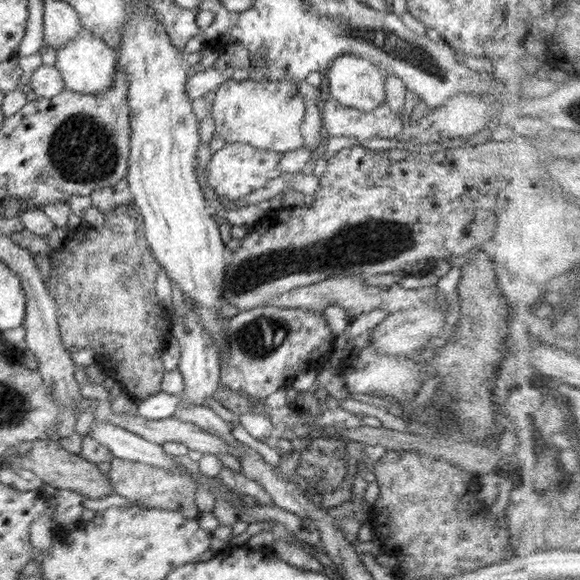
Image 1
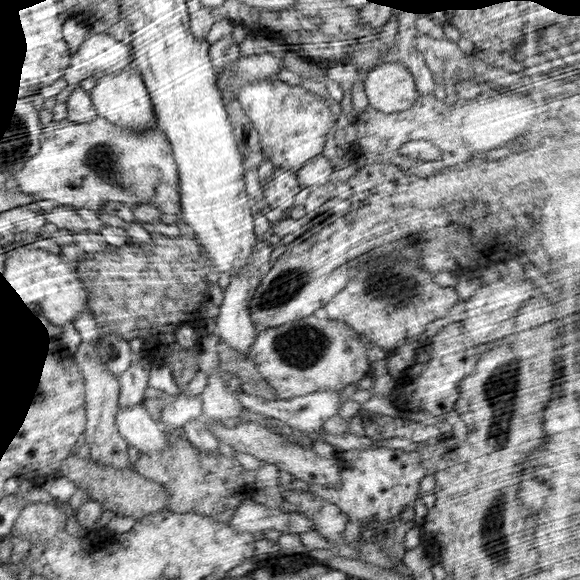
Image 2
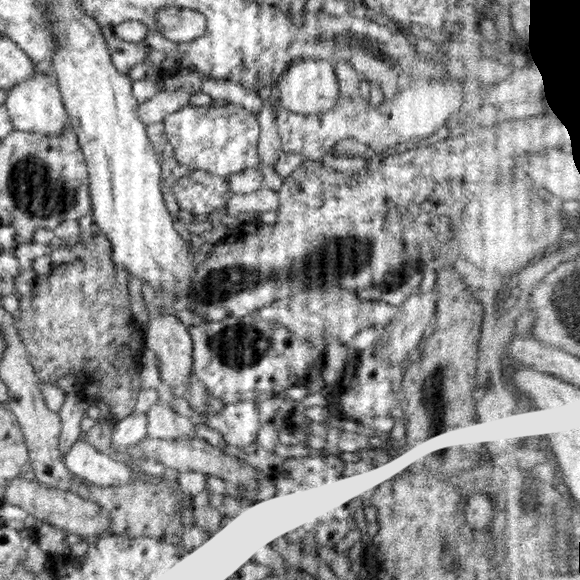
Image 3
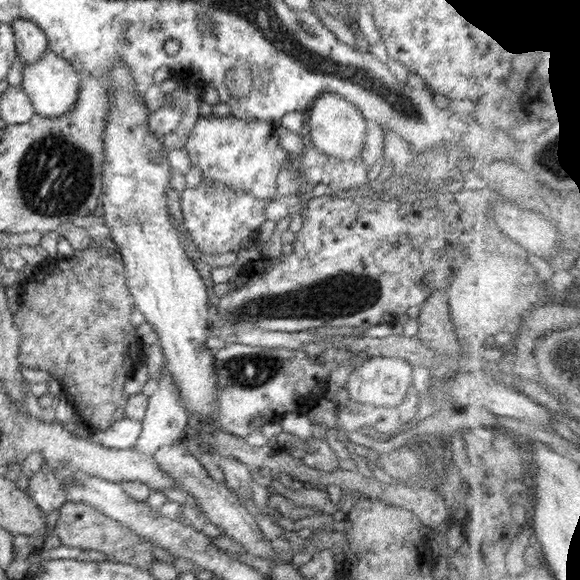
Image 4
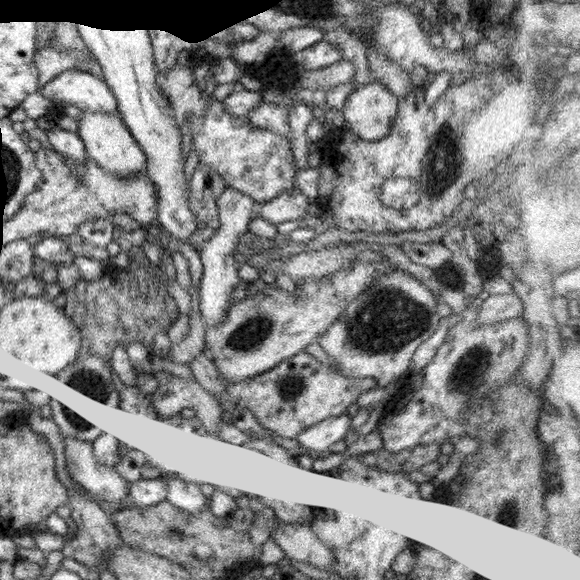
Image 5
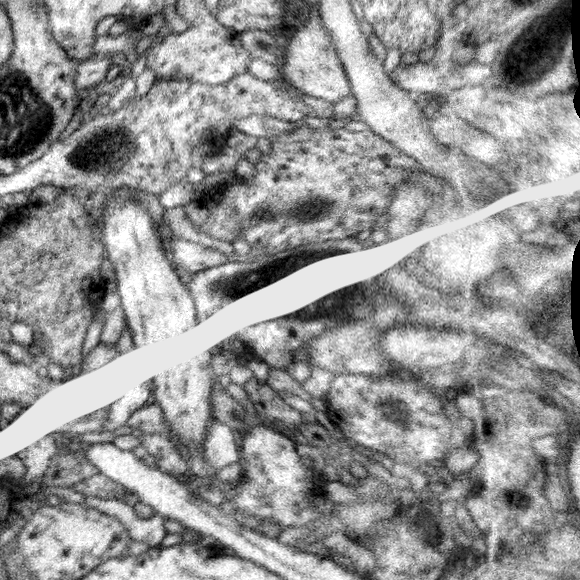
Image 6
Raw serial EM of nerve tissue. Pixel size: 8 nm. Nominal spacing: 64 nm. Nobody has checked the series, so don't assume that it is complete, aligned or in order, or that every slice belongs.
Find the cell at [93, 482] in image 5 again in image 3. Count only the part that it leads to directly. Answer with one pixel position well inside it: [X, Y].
[84, 460]

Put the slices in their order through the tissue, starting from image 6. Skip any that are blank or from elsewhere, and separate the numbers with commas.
6, 4, 1, 3, 2, 5

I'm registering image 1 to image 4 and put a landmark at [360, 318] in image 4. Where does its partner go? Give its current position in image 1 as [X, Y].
[388, 267]

